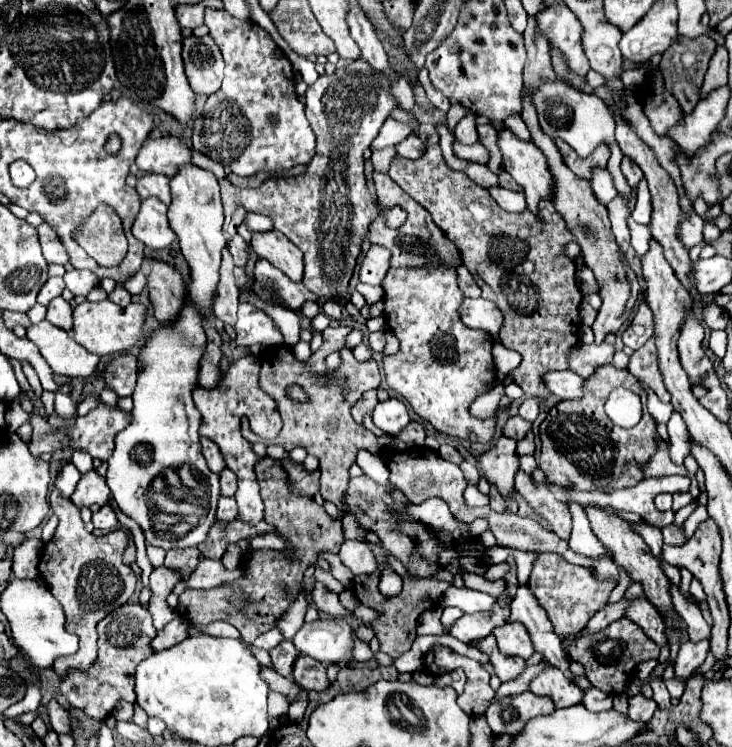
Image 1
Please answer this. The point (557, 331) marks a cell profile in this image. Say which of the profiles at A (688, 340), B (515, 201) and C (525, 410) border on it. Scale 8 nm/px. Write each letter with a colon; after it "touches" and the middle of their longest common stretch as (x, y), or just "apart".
A: apart
B: touches (502, 207)
C: touches (533, 397)

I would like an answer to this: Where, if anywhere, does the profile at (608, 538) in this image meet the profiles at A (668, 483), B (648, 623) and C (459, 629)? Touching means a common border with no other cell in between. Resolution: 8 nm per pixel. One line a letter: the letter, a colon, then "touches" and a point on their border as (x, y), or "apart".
A: touches (592, 505)
B: touches (656, 608)
C: apart

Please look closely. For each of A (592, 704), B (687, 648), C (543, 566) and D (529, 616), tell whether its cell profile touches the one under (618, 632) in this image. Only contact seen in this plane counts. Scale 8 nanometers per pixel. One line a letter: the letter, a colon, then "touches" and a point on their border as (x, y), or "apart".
A: touches (603, 691)
B: apart
C: touches (573, 632)
D: touches (566, 653)

